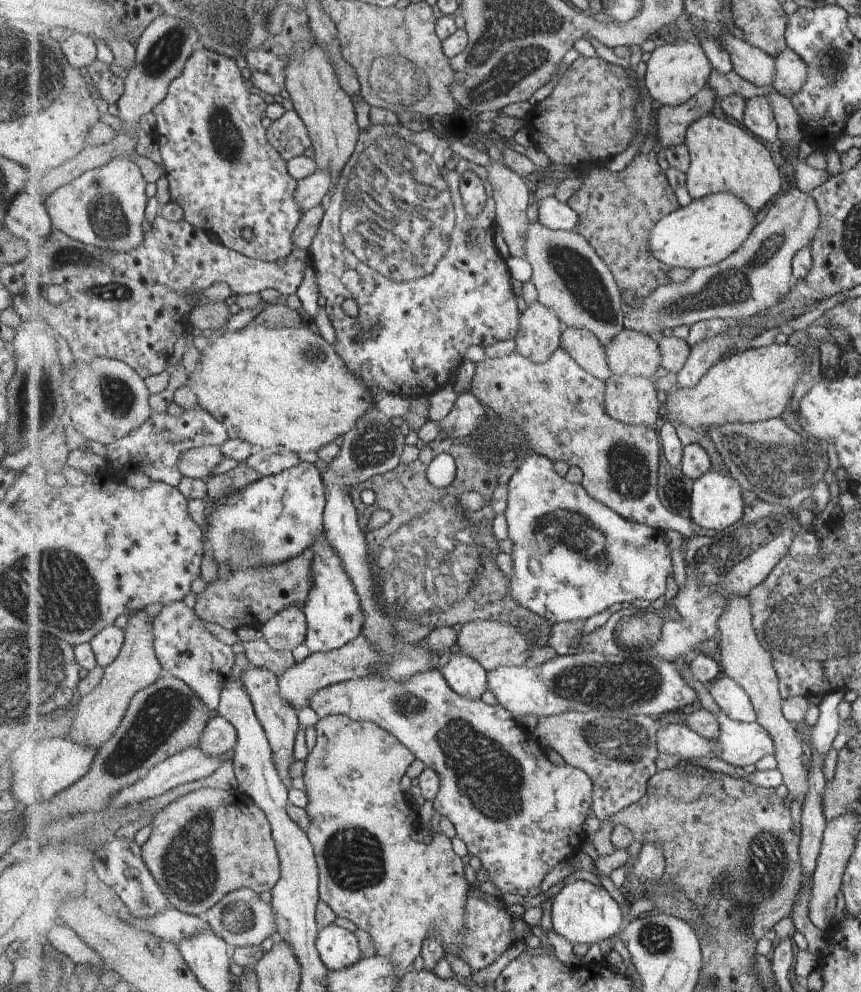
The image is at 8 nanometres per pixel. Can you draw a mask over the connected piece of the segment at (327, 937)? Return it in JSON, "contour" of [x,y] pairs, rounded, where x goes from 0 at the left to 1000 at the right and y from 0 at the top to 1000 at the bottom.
{"contour":[[[389,931],[370,939],[368,956],[382,978],[398,978],[423,967],[413,941]]]}

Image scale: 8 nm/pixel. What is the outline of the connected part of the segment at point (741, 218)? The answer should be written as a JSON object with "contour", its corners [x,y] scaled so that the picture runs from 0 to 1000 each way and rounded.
{"contour":[[[849,194],[819,198],[800,208],[790,208],[763,224],[754,236],[754,250],[777,269],[803,270],[805,273],[827,269],[863,248],[882,226],[878,217],[879,214],[875,214],[870,206]]]}

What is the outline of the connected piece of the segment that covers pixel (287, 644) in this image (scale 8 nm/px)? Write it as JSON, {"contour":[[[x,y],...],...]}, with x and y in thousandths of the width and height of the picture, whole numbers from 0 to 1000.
{"contour":[[[338,611],[304,630],[305,643],[319,655],[343,655],[355,646],[358,625],[352,613]]]}

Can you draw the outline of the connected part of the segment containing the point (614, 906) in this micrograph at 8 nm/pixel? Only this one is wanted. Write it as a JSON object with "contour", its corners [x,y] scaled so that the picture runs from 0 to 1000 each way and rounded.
{"contour":[[[685,884],[659,889],[641,907],[642,936],[663,952],[696,952],[724,938],[724,917],[712,903]]]}

